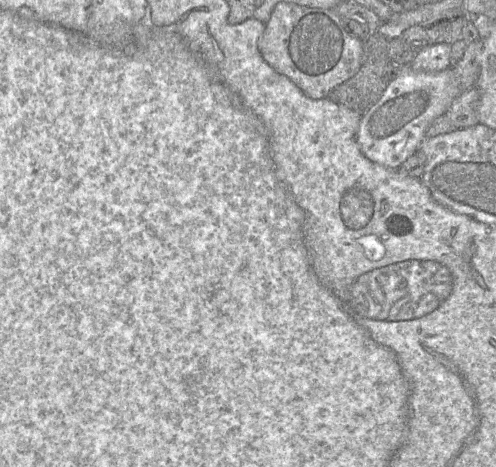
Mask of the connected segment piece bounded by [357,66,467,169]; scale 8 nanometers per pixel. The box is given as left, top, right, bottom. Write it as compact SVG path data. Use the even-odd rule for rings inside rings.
M402 66L380 99L361 116L357 142L370 161L386 168L399 168L414 155L427 138L427 129L444 115L454 99L467 90L457 85L456 74L450 67L439 72L415 71Z

